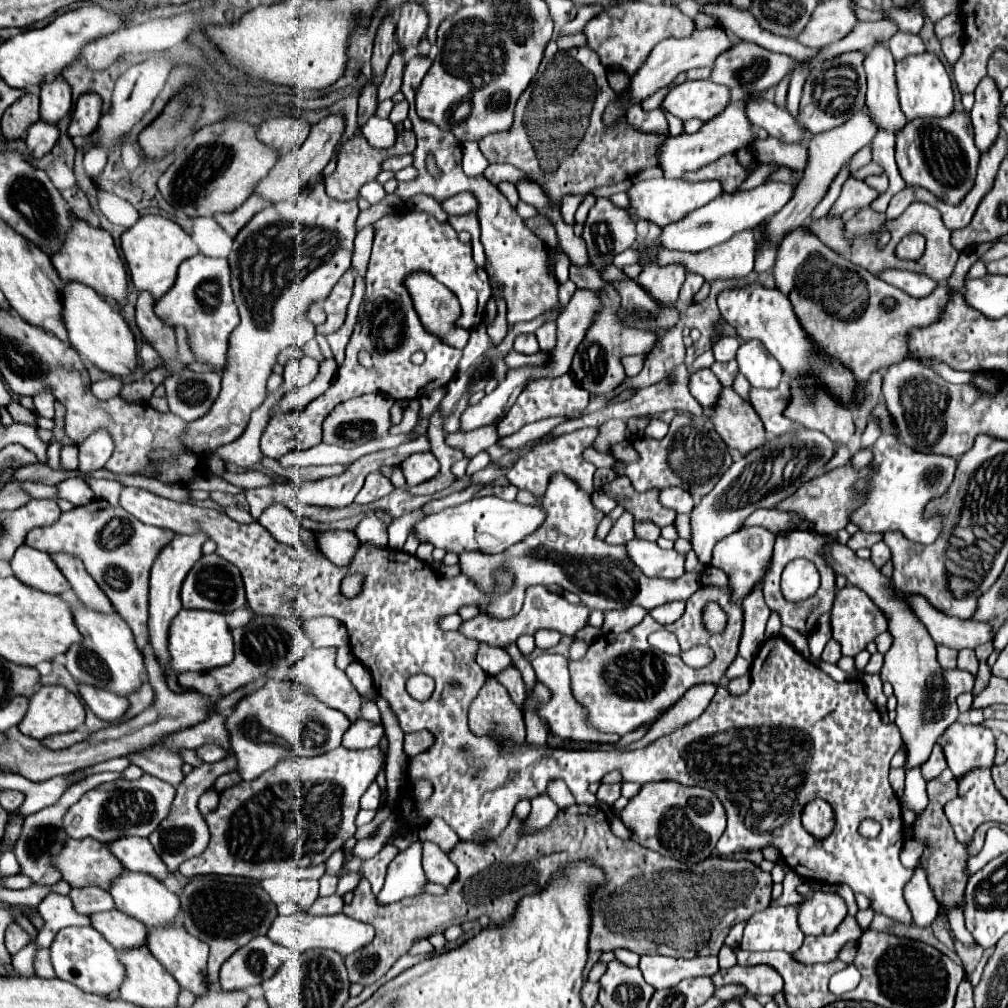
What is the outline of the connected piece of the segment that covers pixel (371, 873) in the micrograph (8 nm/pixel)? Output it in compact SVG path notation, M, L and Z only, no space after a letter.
M384 845L382 851L372 857L372 859L366 859L364 861L364 877L366 881L370 883L372 887L372 893L378 895L384 887L384 879L386 879L386 869L390 865L390 861L398 855L399 850L394 845Z

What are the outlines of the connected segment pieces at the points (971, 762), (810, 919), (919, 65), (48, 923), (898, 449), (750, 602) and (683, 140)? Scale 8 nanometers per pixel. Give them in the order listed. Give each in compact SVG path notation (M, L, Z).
M956 721L942 733L938 743L942 745L954 777L960 777L978 767L994 767L996 739L988 727Z
M812 893L812 897L800 905L800 929L804 935L832 935L846 913L848 909L840 895Z
M934 53L908 55L896 63L896 83L900 109L906 119L916 117L946 117L952 113L952 81L942 61Z
M50 893L42 903L40 903L40 917L44 919L42 929L38 931L36 945L38 947L48 947L54 939L54 935L68 926L90 926L90 919L86 915L76 913L72 899L64 895Z
M884 433L872 447L874 451L874 475L870 483L858 481L856 489L866 491L866 503L852 513L852 523L862 527L862 531L902 531L910 541L918 543L934 543L940 535L942 521L940 517L924 519L924 507L930 499L940 497L950 483L954 481L956 461L946 455L934 455L934 453L918 453L910 447L896 441L892 433Z
M758 585L742 603L744 611L744 631L740 639L740 655L752 661L758 647L764 643L766 619L770 617L770 609L762 599L762 585Z
M742 99L730 101L728 107L720 115L716 115L714 119L706 121L698 133L694 133L694 135L684 133L680 137L668 137L658 147L658 167L662 169L666 179L680 179L684 173L696 171L708 163L714 163L722 155L734 153L742 147L748 147L752 141L754 141L754 133L752 133L750 121L746 119Z

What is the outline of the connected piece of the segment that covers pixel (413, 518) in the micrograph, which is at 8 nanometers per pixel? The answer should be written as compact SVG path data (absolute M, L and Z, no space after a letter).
M416 511L406 513L406 515L402 515L400 519L396 519L396 521L388 527L388 535L390 535L390 545L388 545L388 547L400 551L400 549L404 547L406 539L408 539L410 531L412 531L414 525L418 523L418 519L420 519L420 515L416 515Z

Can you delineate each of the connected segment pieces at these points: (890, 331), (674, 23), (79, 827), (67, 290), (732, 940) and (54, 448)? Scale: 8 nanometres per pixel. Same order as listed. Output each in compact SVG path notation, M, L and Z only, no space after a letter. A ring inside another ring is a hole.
M796 227L782 239L772 277L776 289L788 295L794 315L798 315L818 355L832 357L850 369L858 389L872 373L900 363L908 351L906 333L912 327L926 327L938 321L946 305L946 287L940 285L922 299L910 297L870 271L846 261L806 227Z
M624 1L620 5L614 5L594 17L584 33L588 37L588 47L598 53L604 67L620 65L628 75L634 75L638 67L644 63L644 59L654 49L656 41L668 39L668 37L688 37L694 31L694 23L690 17L686 17L680 9L668 7L668 5L650 5L644 1Z
M142 775L136 781L118 779L114 783L102 783L86 791L80 797L80 801L66 811L64 831L68 837L74 837L74 839L92 837L104 845L126 835L148 837L152 831L158 829L162 819L166 819L170 805L174 801L174 795L176 795L176 789L170 783L160 781L152 775Z
M66 283L60 301L62 301L64 327L68 331L72 347L80 355L92 361L98 369L112 373L116 377L126 377L138 367L136 341L130 327L126 325L122 315L114 311L106 299L102 299L102 295L90 291L90 287L82 287L82 283Z
M742 922L732 927L724 943L732 948L736 947L736 945L739 945L743 937L743 931L745 926L746 922Z
M54 441L48 447L48 463L52 469L60 469L60 449L62 447L64 447L64 443L60 443L60 441Z

